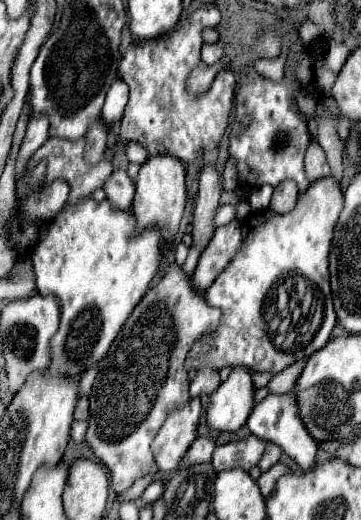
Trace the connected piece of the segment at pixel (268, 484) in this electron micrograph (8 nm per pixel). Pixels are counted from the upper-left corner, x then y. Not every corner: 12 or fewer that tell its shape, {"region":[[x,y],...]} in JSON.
{"region":[[276,463],[258,477],[264,497],[274,491],[276,481],[290,473],[284,463]]}

